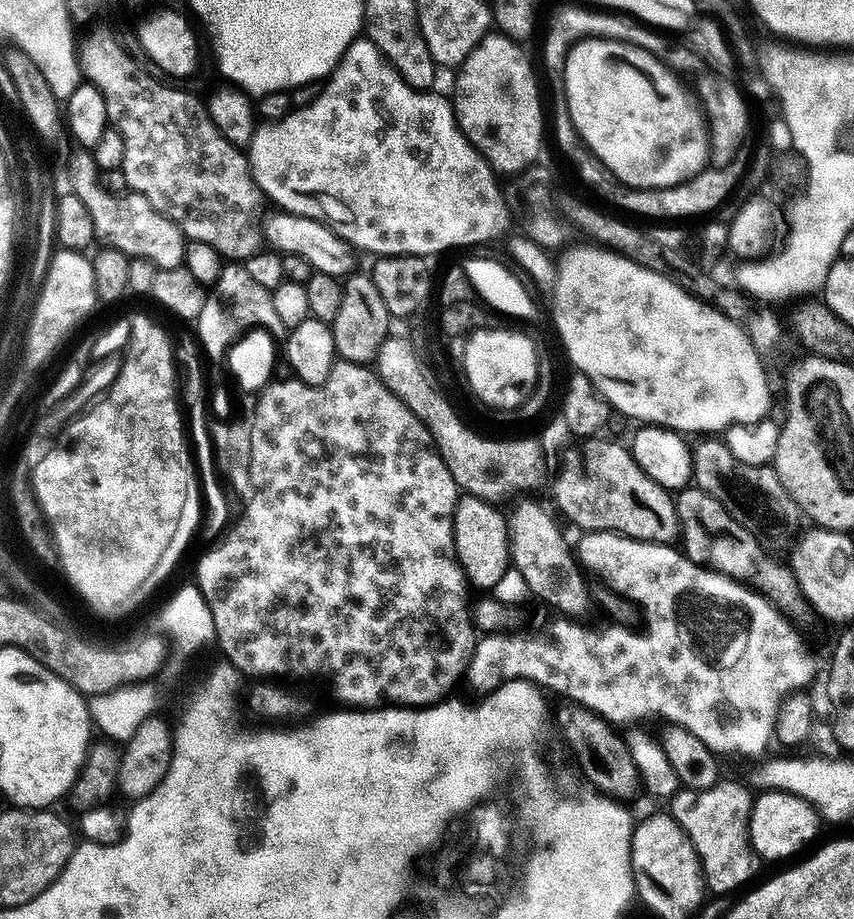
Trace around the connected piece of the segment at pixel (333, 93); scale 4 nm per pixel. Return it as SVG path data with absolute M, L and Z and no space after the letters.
M358 38L342 54L336 63L336 69L327 77L322 94L301 108L292 108L280 120L267 120L257 123L252 141L246 145L248 165L252 168L252 177L256 185L264 191L269 201L276 203L277 209L292 212L295 216L314 218L326 226L330 226L346 243L361 253L373 252L373 257L381 256L422 256L433 258L439 252L448 252L451 248L468 248L471 244L484 244L487 240L496 240L509 231L508 204L502 184L498 181L497 173L484 160L483 154L464 137L464 132L458 126L456 113L447 95L439 96L436 90L421 90L411 88L398 74L384 55L367 38Z

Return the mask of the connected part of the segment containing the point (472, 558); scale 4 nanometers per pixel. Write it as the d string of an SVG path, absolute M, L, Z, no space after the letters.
M467 494L461 495L456 502L454 510L456 561L460 563L460 569L464 571L464 577L468 579L468 583L473 589L491 590L501 581L512 563L512 544L508 541L508 516L500 513L496 508L499 507L495 503Z

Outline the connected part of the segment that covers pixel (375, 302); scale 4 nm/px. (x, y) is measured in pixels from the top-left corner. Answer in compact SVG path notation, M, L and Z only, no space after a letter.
M357 270L351 273L342 285L341 306L331 322L336 355L341 360L371 365L378 352L382 350L382 344L389 338L388 327L394 324L394 317L386 310L386 302L382 302L382 294L378 294L378 286L374 286L367 271Z

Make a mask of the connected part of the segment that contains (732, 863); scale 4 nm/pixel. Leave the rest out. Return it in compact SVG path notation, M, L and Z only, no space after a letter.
M727 778L701 792L684 788L671 797L670 814L680 823L698 854L709 893L732 894L735 888L743 889L743 884L756 872L758 857L748 837L753 799L753 793L740 780Z

